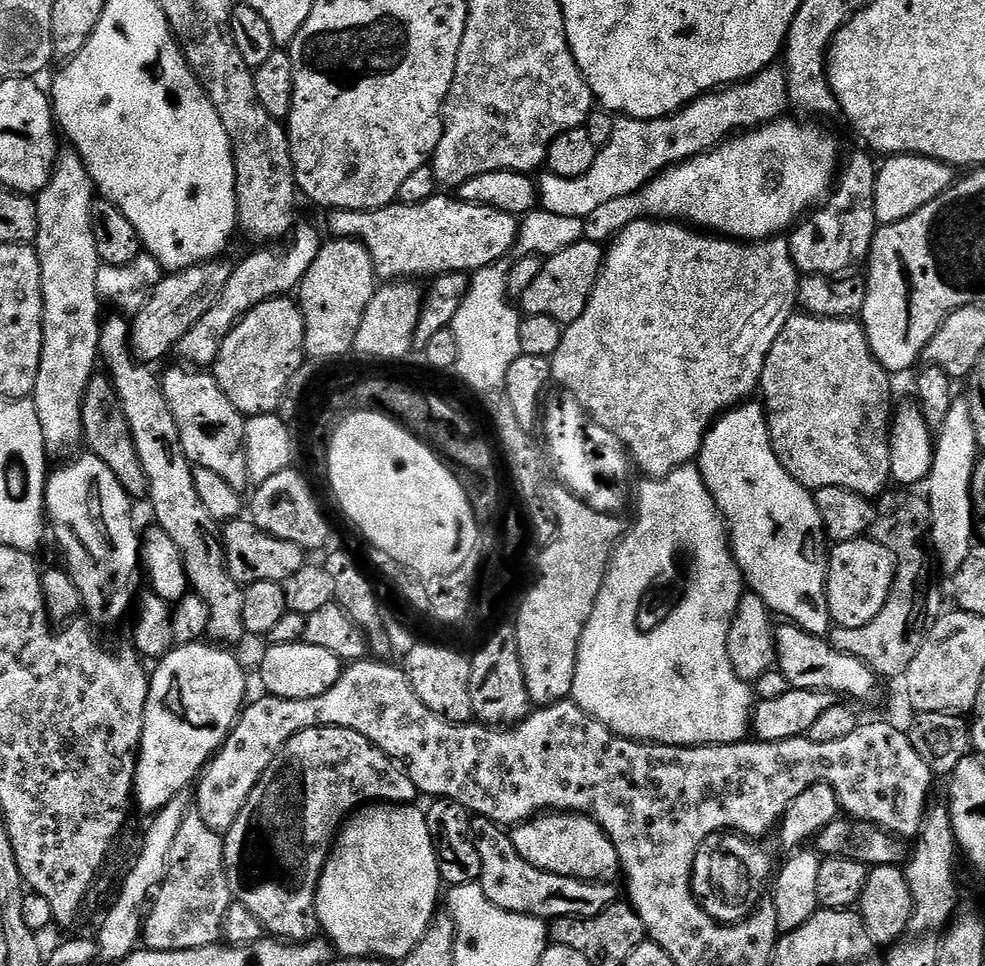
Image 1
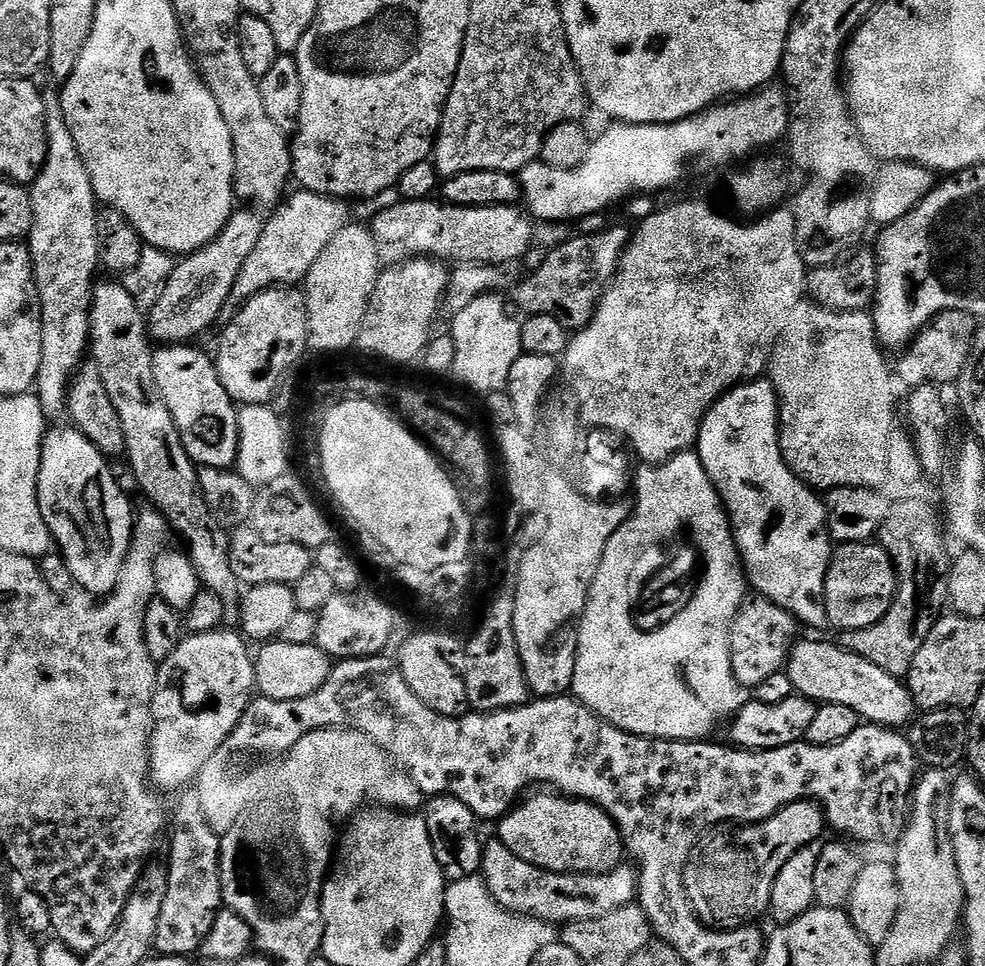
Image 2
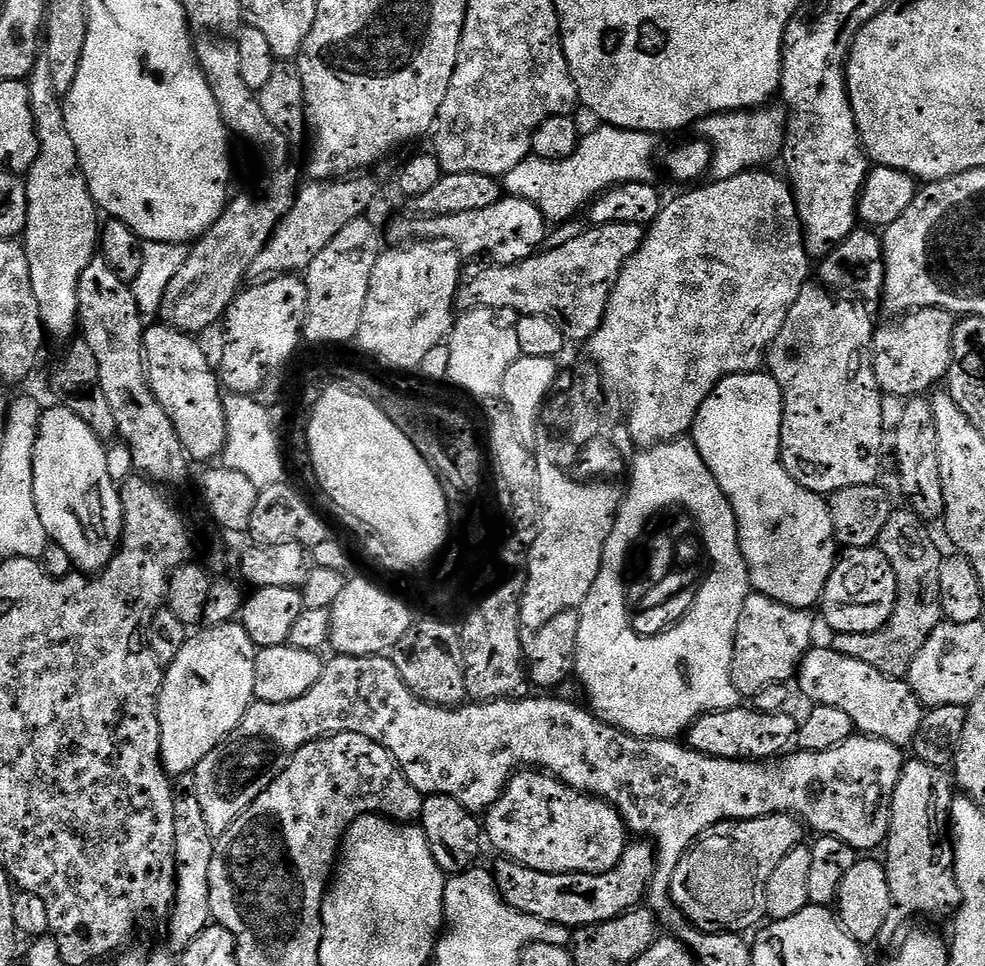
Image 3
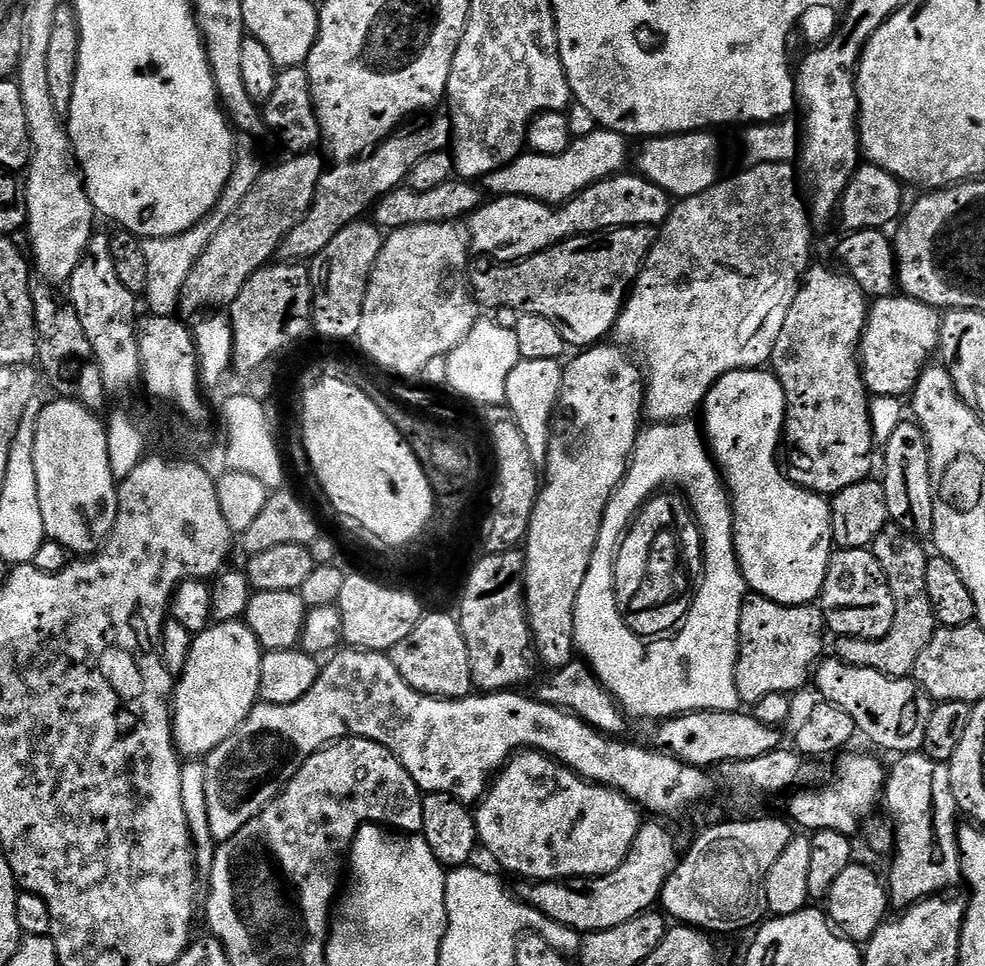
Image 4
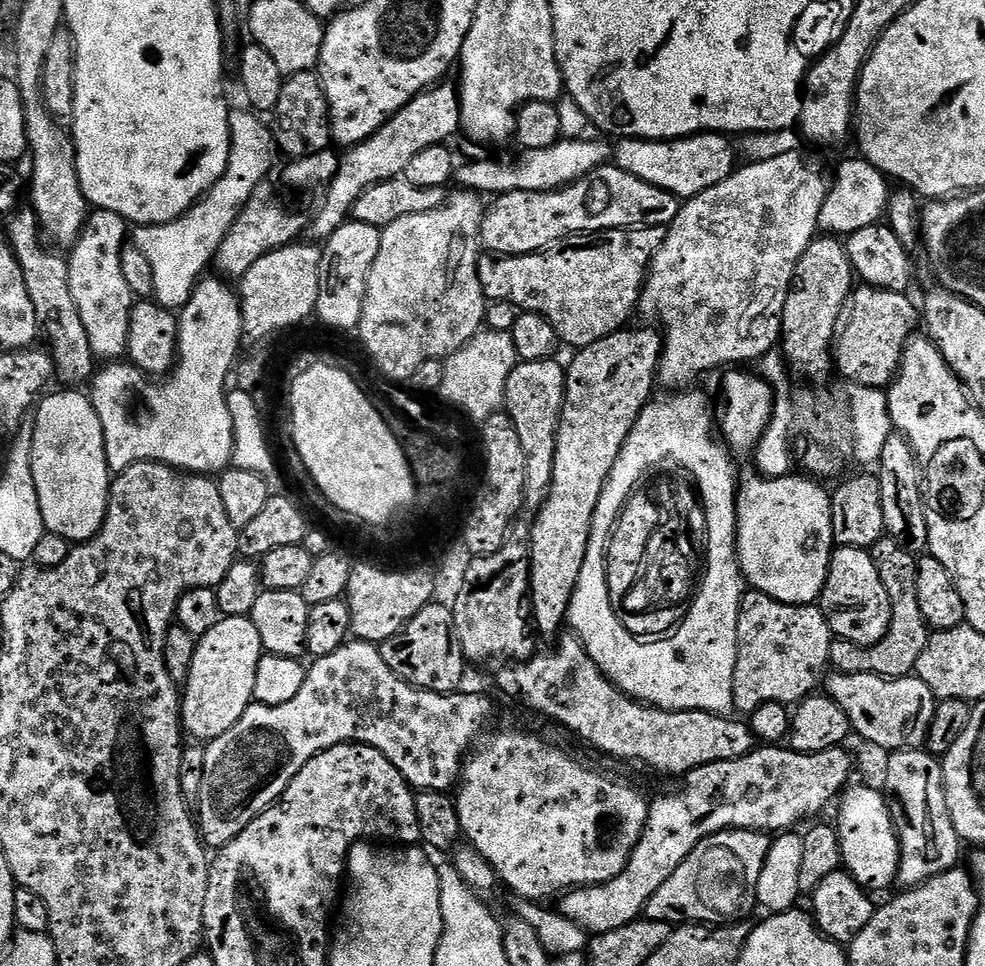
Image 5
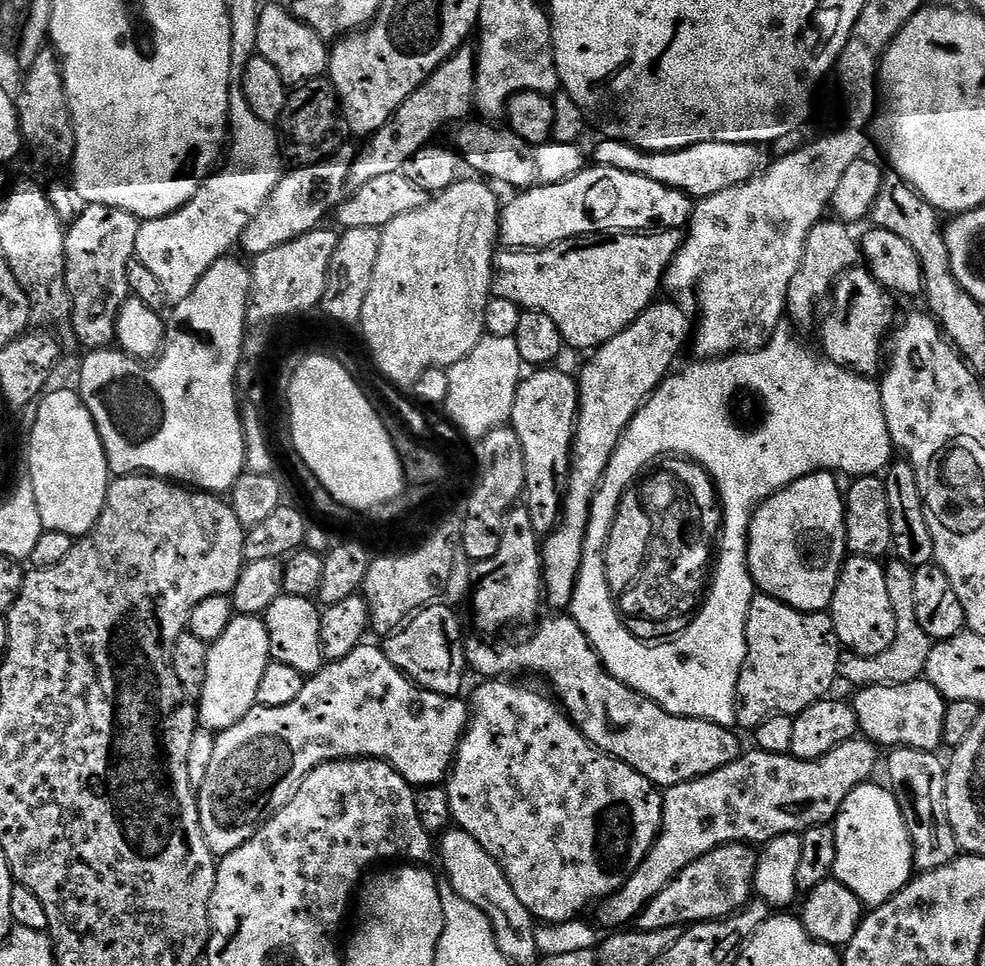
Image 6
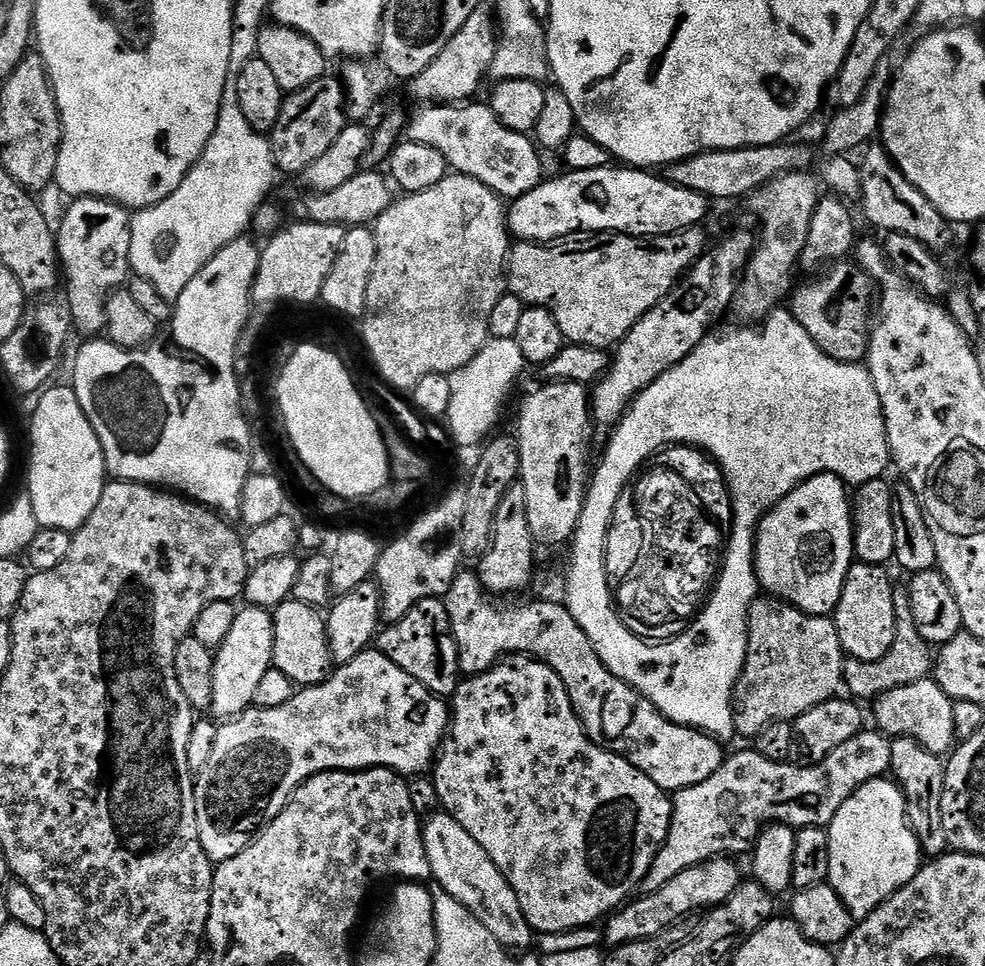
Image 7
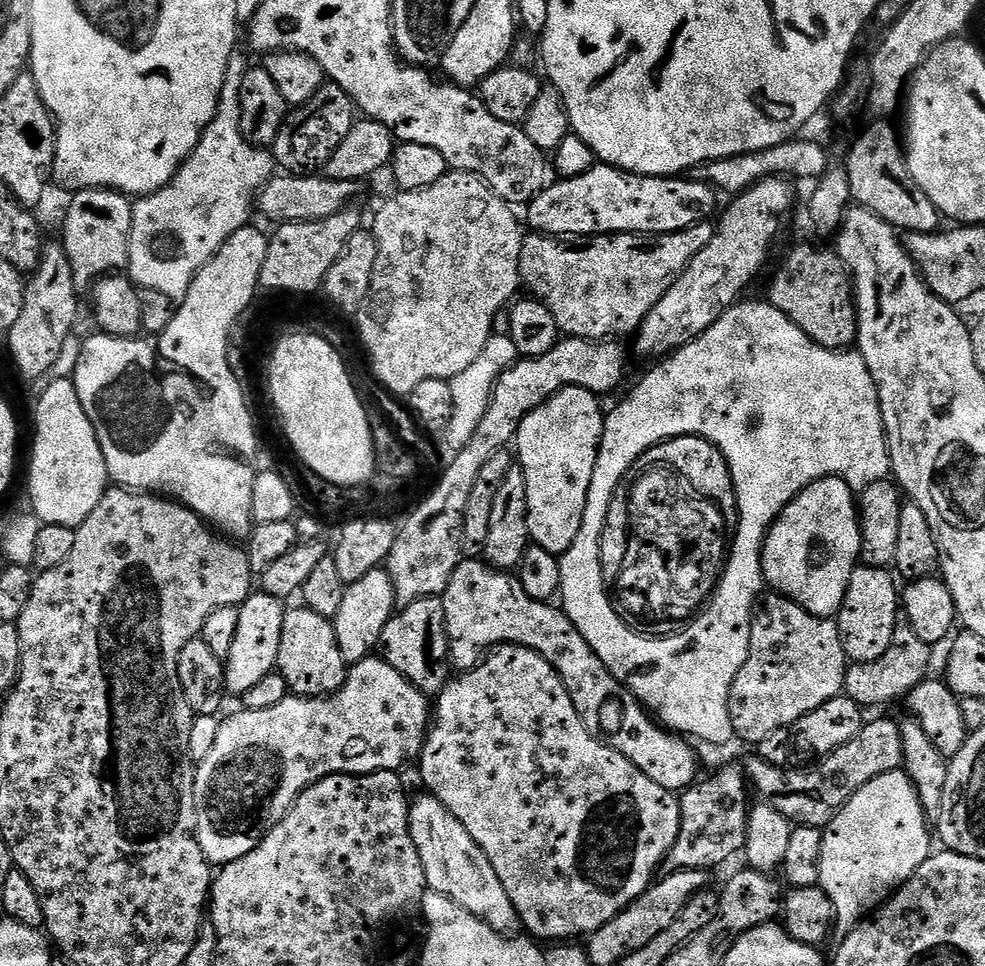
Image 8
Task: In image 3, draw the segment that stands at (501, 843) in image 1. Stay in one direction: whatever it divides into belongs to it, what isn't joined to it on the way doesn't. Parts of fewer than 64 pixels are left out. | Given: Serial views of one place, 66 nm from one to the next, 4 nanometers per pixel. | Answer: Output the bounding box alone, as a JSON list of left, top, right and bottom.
[494,842,656,930]

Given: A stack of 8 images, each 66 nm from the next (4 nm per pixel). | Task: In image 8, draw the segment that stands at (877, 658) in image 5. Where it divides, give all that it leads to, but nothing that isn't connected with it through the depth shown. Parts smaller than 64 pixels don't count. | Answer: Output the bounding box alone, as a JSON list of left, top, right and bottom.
[843,619,933,710]

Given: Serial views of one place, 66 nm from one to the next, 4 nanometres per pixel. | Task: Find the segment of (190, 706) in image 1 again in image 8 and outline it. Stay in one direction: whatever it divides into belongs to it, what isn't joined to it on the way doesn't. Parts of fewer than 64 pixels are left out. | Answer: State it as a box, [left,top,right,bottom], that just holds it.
[224,590,286,698]

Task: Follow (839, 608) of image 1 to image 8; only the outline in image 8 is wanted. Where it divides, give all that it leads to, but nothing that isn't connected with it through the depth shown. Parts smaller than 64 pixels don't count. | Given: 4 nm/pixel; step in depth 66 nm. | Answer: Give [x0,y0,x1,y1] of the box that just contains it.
[835,566,902,664]

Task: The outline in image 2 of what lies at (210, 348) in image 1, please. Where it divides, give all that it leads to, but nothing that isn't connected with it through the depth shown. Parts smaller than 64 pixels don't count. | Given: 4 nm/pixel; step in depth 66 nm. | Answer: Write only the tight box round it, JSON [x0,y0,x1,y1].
[223,190,350,317]

